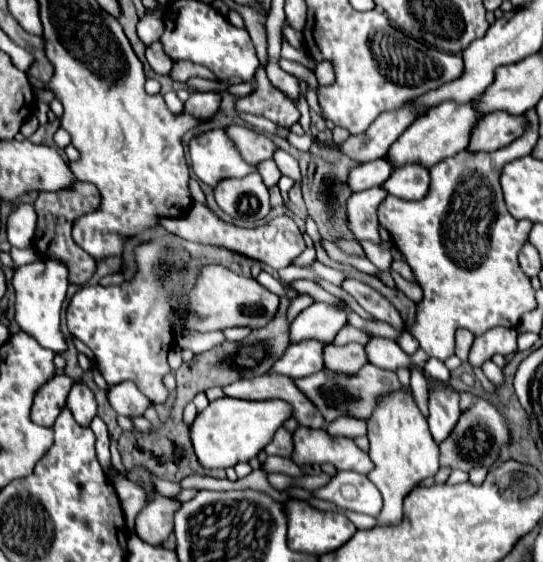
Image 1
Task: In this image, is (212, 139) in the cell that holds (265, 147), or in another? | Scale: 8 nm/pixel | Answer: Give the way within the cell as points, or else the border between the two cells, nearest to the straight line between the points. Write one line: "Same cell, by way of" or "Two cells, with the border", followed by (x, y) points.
Two cells, with the border (225, 129), (227, 136), (231, 137), (233, 144), (241, 153), (243, 160), (245, 160), (245, 162), (248, 162), (249, 164), (254, 165)

